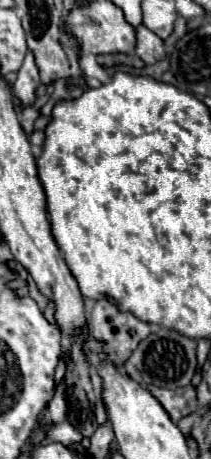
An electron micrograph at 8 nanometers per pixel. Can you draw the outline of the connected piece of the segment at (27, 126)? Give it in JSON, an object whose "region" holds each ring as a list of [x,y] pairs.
{"region":[[[25,107],[23,109],[23,113],[21,113],[21,127],[23,127],[23,131],[27,135],[33,133],[33,123],[35,123],[37,117],[39,117],[39,109],[35,109],[35,107]]]}

